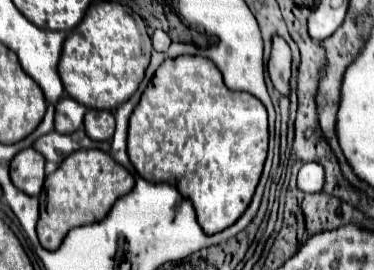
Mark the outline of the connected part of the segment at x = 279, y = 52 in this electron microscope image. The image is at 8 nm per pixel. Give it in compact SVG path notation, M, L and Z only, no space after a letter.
M274 35L272 37L272 51L268 59L268 75L272 79L272 85L282 93L288 95L288 81L290 81L290 71L292 71L292 57L290 57L290 47L288 43Z

